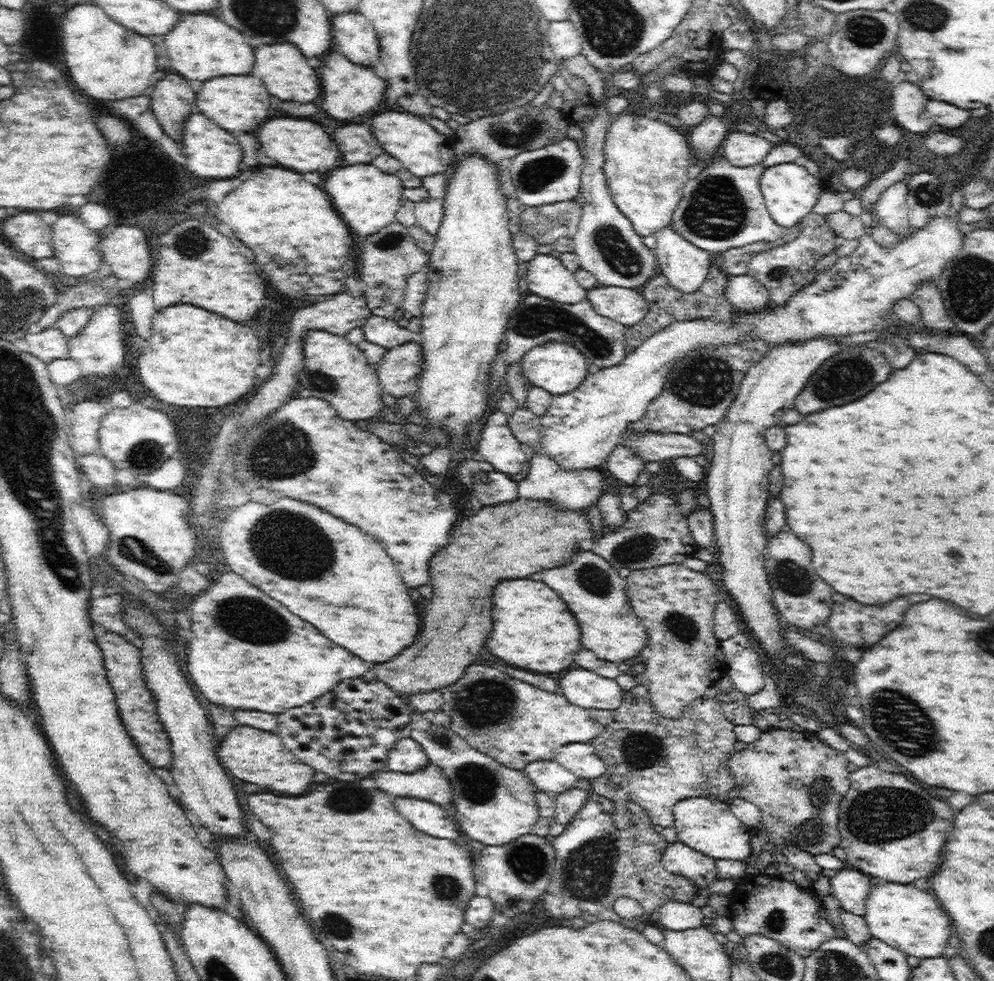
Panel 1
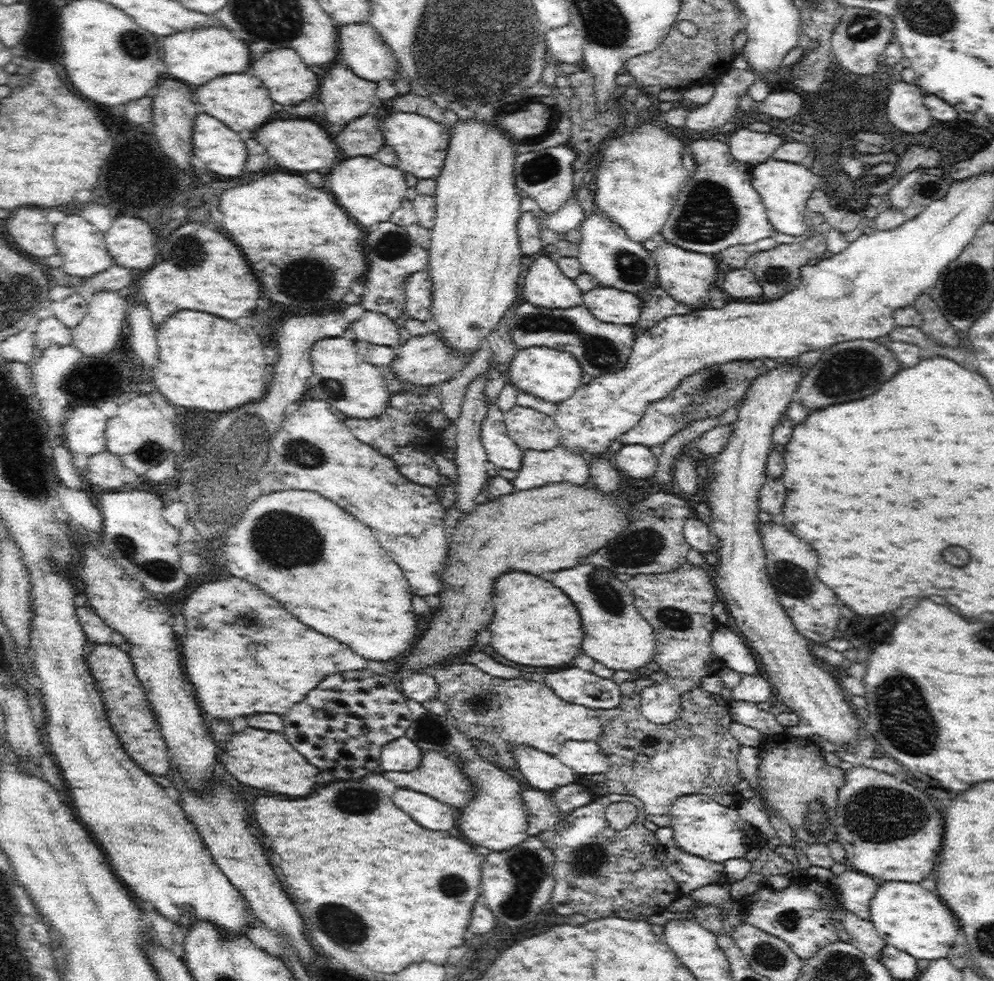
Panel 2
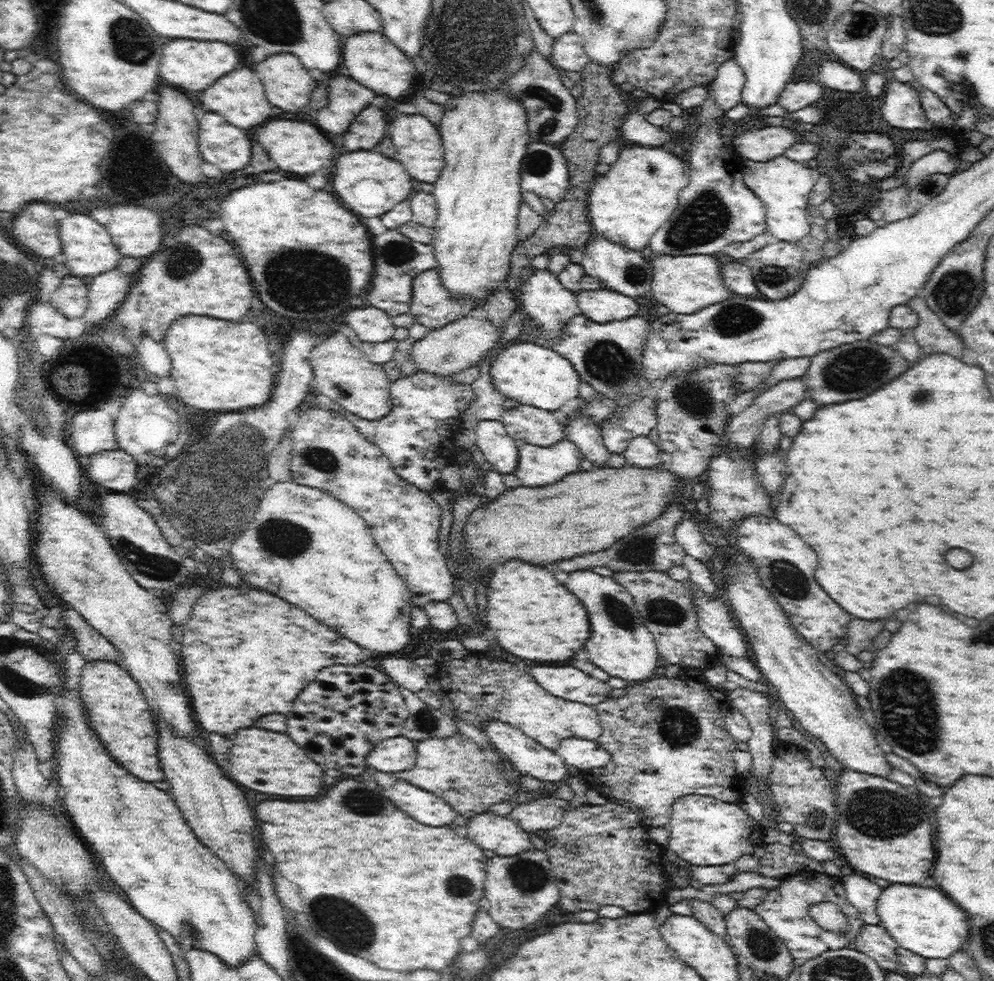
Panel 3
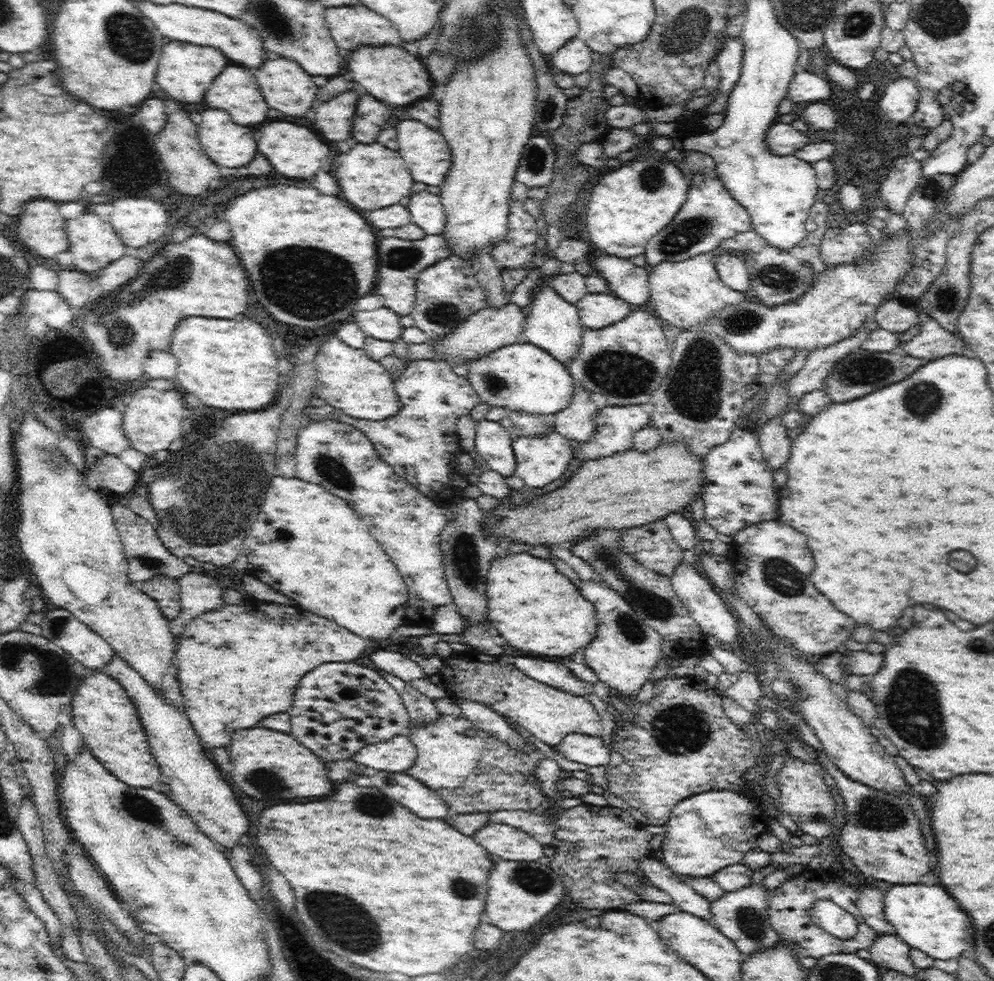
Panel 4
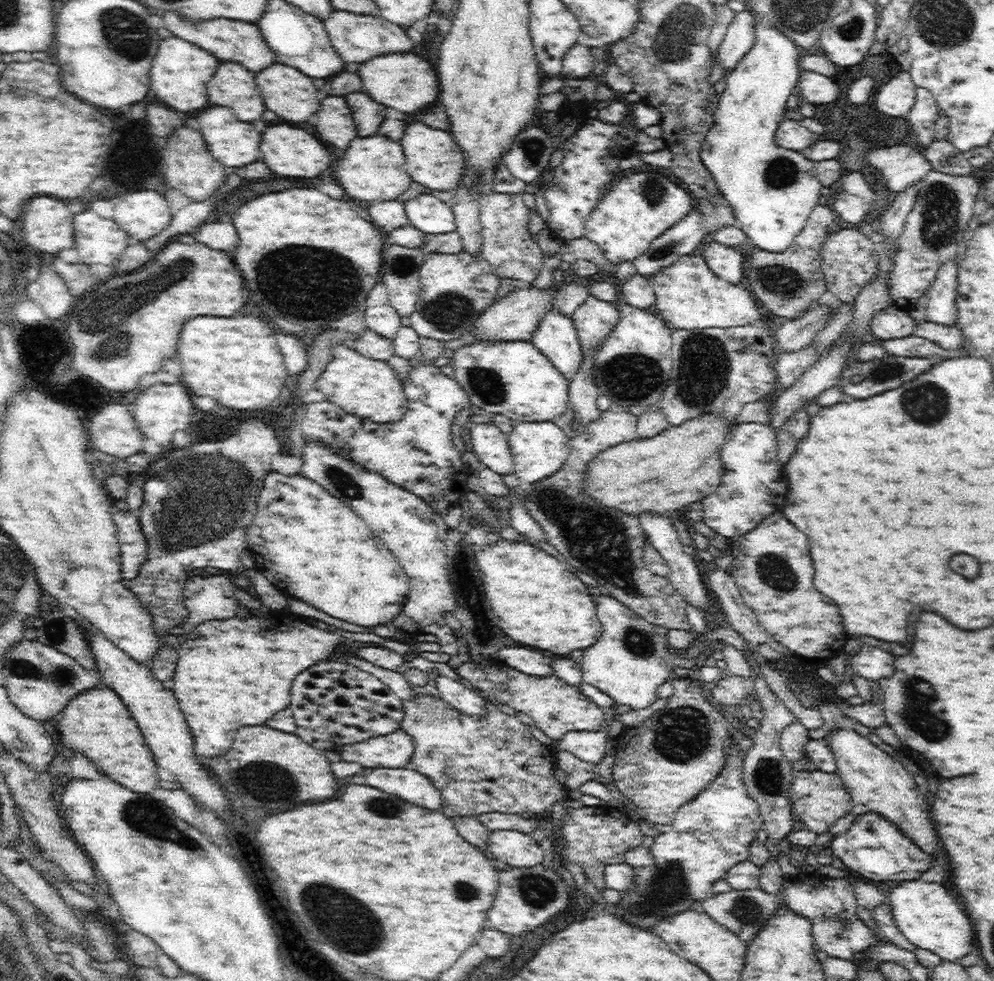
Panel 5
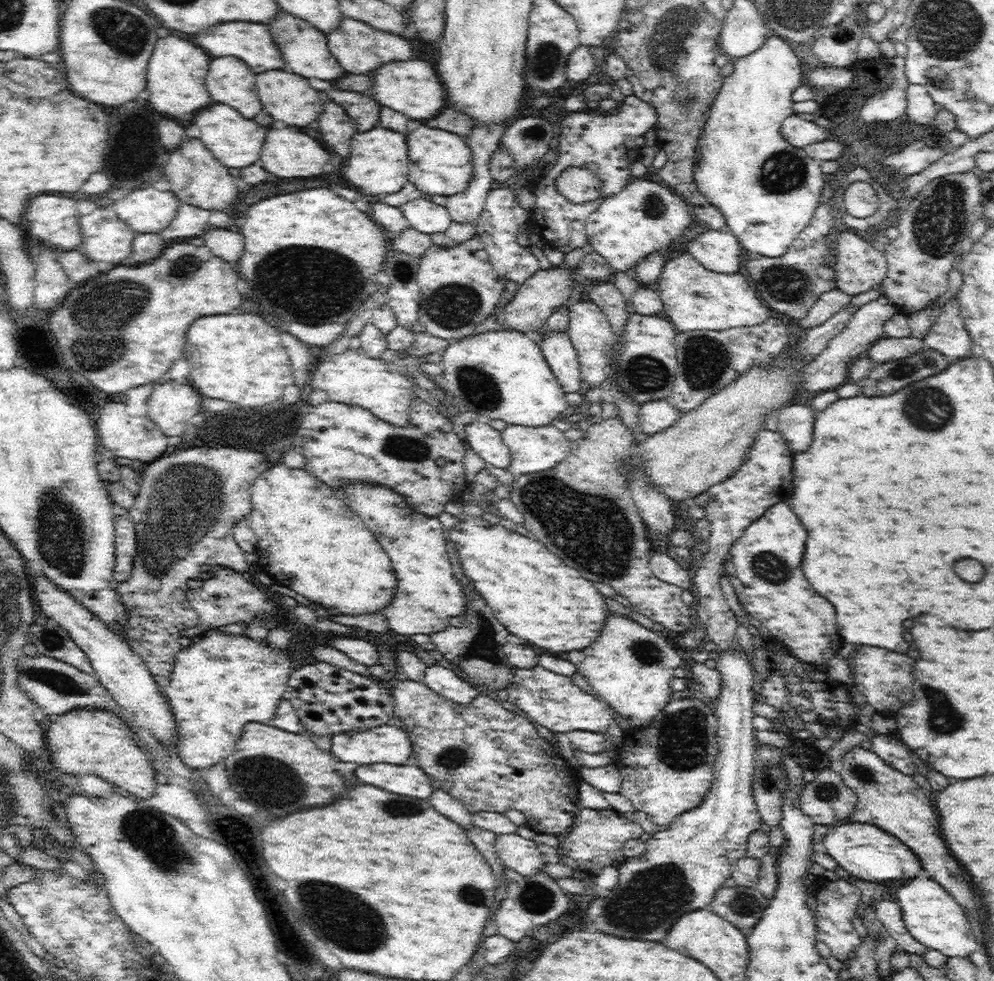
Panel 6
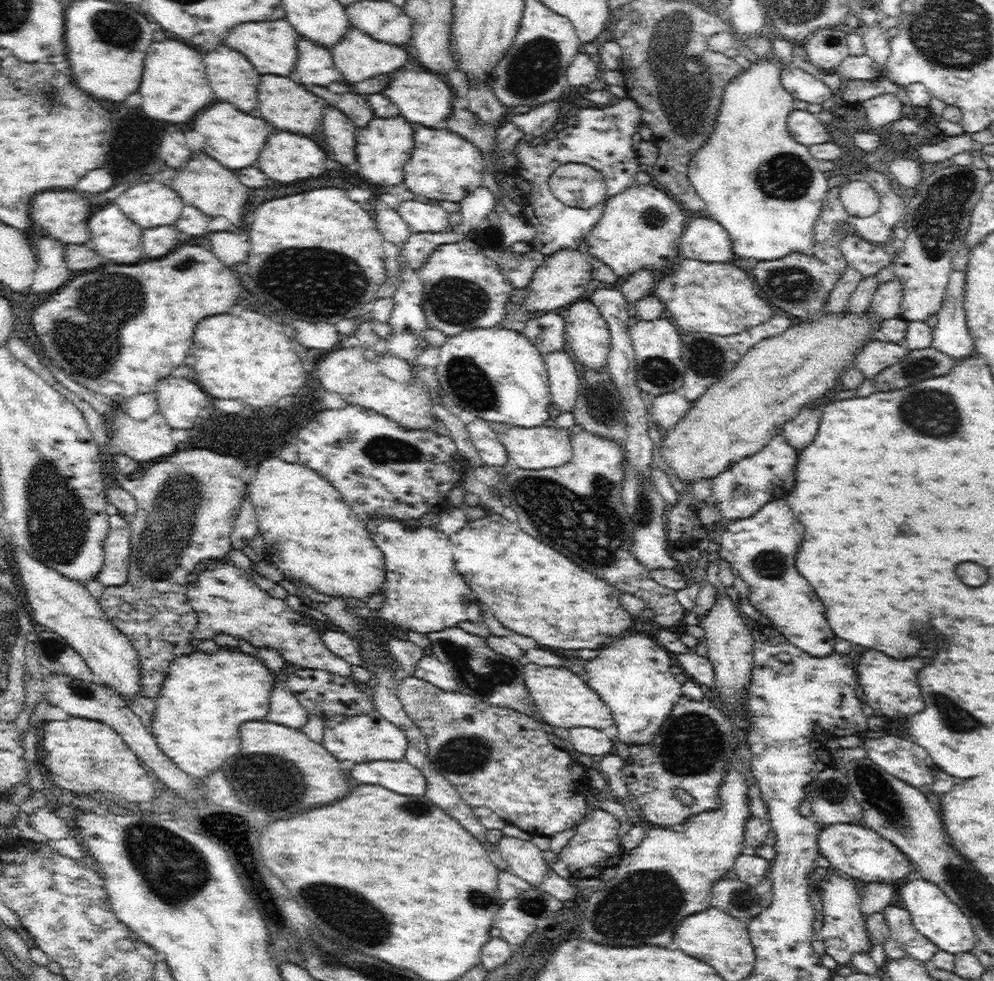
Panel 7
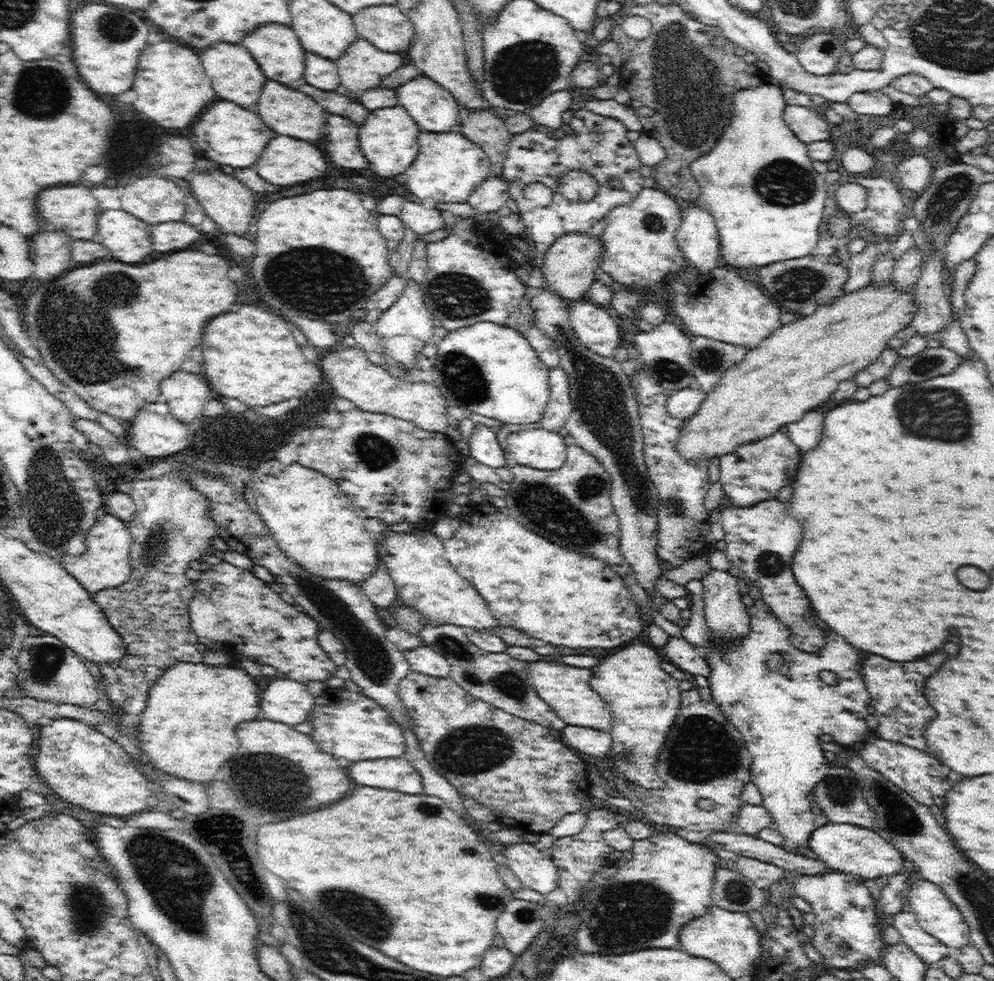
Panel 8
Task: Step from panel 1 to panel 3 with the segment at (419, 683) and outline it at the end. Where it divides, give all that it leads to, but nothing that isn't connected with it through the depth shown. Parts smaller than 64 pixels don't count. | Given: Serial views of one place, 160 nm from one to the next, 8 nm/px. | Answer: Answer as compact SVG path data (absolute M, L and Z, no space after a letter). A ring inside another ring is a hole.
M626 464L623 468L609 468L605 467L602 469L596 468L591 472L584 472L580 470L576 473L567 474L563 480L556 482L555 484L548 484L544 487L526 487L520 486L520 488L508 489L505 494L498 496L496 499L492 499L489 503L481 505L477 510L470 513L468 520L464 527L464 542L466 542L466 548L468 548L468 570L472 574L472 580L482 580L486 576L486 582L488 582L488 576L492 572L490 566L494 564L504 564L506 560L512 560L512 558L518 558L518 560L528 560L530 564L540 564L540 566L548 566L552 562L560 562L560 560L566 560L566 558L574 558L576 554L588 554L588 552L600 552L604 548L610 548L615 544L614 540L621 541L628 534L631 534L635 528L648 524L651 520L658 518L666 510L666 507L674 503L674 498L682 494L682 482L683 480L678 479L676 474L670 473L668 469L661 466L653 468L640 468Z

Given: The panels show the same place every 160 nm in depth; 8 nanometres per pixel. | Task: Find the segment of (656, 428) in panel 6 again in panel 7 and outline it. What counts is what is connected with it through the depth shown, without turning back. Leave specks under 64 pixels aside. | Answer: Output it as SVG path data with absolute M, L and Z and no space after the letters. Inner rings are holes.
M667 392L652 399L652 420L659 431L660 428L666 432L672 430L693 405L682 392Z

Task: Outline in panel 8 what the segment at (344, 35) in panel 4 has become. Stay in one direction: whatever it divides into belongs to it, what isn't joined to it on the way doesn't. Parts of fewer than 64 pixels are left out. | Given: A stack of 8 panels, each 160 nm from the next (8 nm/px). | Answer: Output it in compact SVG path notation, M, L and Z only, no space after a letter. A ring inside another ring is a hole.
M359 36L336 63L340 82L347 88L346 95L358 99L366 89L377 87L387 74L400 68L402 58L398 53L378 50Z

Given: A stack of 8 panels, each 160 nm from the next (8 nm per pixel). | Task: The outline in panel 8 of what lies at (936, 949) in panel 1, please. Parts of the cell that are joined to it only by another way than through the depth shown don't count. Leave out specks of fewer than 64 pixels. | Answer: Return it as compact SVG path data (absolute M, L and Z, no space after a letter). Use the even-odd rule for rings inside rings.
M915 876L911 882L911 891L908 893L907 901L910 904L910 910L916 915L918 924L928 934L943 942L946 947L962 949L972 943L968 923L960 909L951 900L948 900L945 892L942 892L940 885Z

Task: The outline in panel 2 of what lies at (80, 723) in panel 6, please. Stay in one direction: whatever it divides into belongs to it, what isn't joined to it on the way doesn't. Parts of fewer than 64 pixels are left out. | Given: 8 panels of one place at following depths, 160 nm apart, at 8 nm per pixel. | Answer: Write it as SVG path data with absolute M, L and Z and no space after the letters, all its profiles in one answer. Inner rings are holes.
M95 644L86 659L96 687L102 695L106 715L112 723L112 729L116 730L120 743L124 745L125 752L146 772L165 776L172 768L168 746L146 691L134 672L128 651L110 644Z

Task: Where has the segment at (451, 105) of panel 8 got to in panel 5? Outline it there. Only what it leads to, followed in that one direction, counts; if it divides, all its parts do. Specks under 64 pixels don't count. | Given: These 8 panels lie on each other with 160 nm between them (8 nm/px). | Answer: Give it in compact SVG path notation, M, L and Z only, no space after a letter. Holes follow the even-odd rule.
M414 52L376 56L354 68L362 79L364 93L368 93L376 102L402 110L406 114L420 112L438 100L440 85L437 70Z

